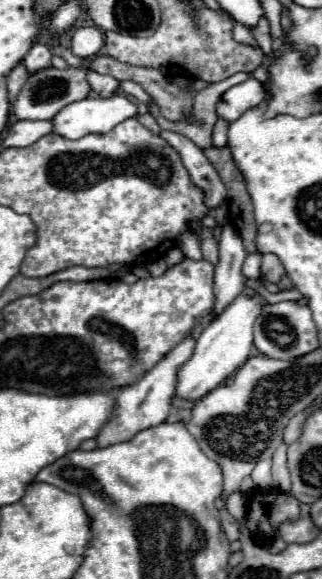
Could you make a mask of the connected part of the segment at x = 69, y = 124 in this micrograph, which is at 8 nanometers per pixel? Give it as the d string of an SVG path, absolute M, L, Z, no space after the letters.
M117 93L109 99L87 97L63 107L57 117L51 119L53 135L65 139L81 139L89 133L107 133L117 123L135 117L135 113L135 103L123 93Z

